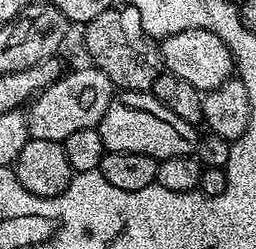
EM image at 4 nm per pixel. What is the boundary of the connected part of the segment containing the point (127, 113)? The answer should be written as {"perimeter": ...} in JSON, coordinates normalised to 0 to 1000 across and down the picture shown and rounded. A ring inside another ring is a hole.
{"perimeter":[[[457,365],[383,510],[410,598],[430,610],[570,618],[621,651],[684,627],[742,627],[766,606],[770,502],[711,490],[695,458],[648,442],[648,426],[633,426],[590,369]]]}

